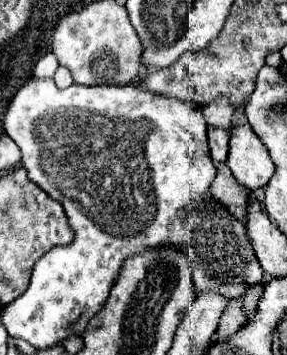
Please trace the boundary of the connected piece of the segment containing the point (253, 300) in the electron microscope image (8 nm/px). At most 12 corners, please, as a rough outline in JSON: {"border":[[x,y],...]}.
{"border":[[264,283],[252,285],[242,297],[246,319],[256,315]]}

